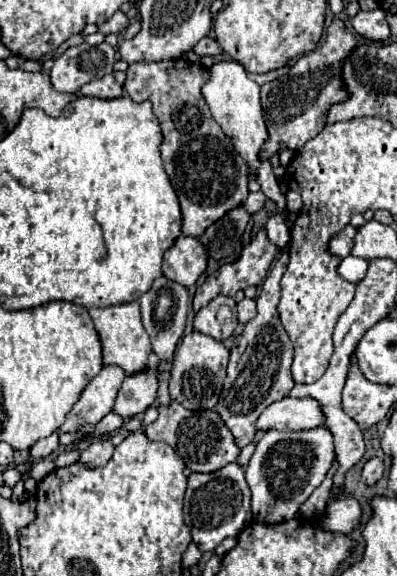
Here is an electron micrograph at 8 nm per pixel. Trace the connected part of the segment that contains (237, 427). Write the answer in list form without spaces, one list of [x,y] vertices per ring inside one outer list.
[[[282,251],[264,281],[260,295],[256,297],[258,315],[244,325],[244,331],[234,339],[234,345],[230,349],[228,375],[224,379],[224,389],[216,405],[216,411],[220,413],[222,421],[228,425],[228,429],[232,431],[240,447],[246,447],[254,439],[256,417],[272,401],[280,401],[288,397],[288,393],[294,387],[294,379],[290,375],[294,349],[276,311],[278,299],[280,299],[280,279],[286,267],[288,267],[288,251]]]

